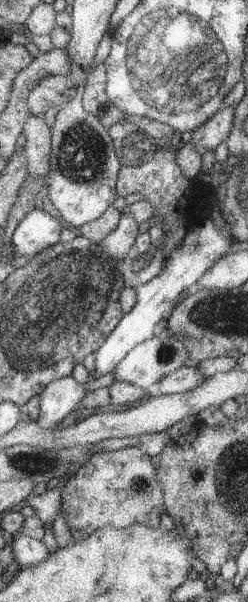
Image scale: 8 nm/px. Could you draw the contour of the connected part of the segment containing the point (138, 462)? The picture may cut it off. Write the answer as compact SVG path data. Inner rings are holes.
M139 446L93 454L61 489L61 513L75 543L106 525L116 529L134 523L158 527L164 510L163 489L154 462Z

